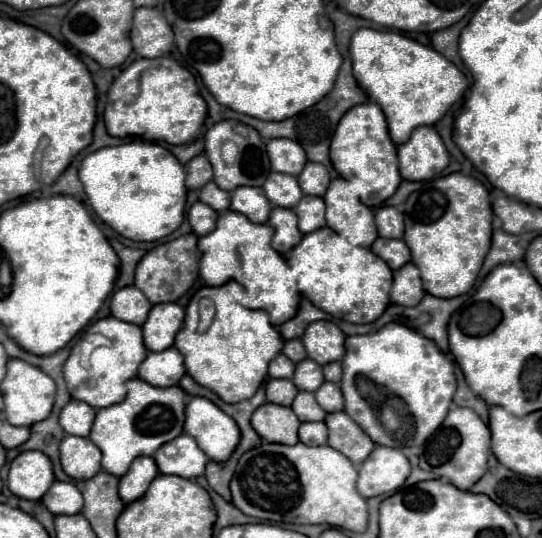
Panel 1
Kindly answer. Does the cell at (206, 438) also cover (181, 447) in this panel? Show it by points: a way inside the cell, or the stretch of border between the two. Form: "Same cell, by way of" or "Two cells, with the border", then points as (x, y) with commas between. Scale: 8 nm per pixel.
Two cells, with the border (184, 432), (193, 437), (201, 451), (210, 460)

